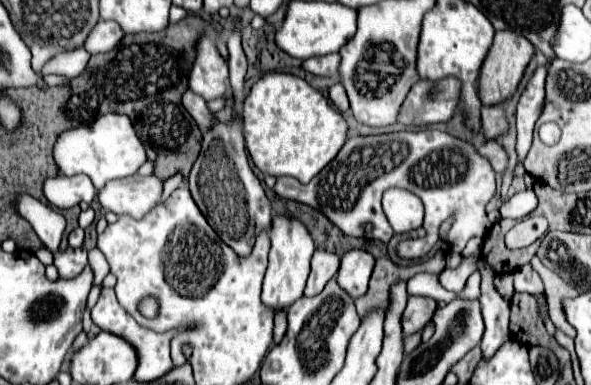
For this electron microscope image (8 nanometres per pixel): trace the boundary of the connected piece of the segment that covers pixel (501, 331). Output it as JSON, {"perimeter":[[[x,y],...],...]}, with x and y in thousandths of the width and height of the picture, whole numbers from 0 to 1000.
{"perimeter":[[[807,673],[814,704],[814,803],[821,829],[821,870],[814,881],[817,927],[834,927],[838,912],[861,881],[861,787],[838,745],[838,699],[817,673]]]}

